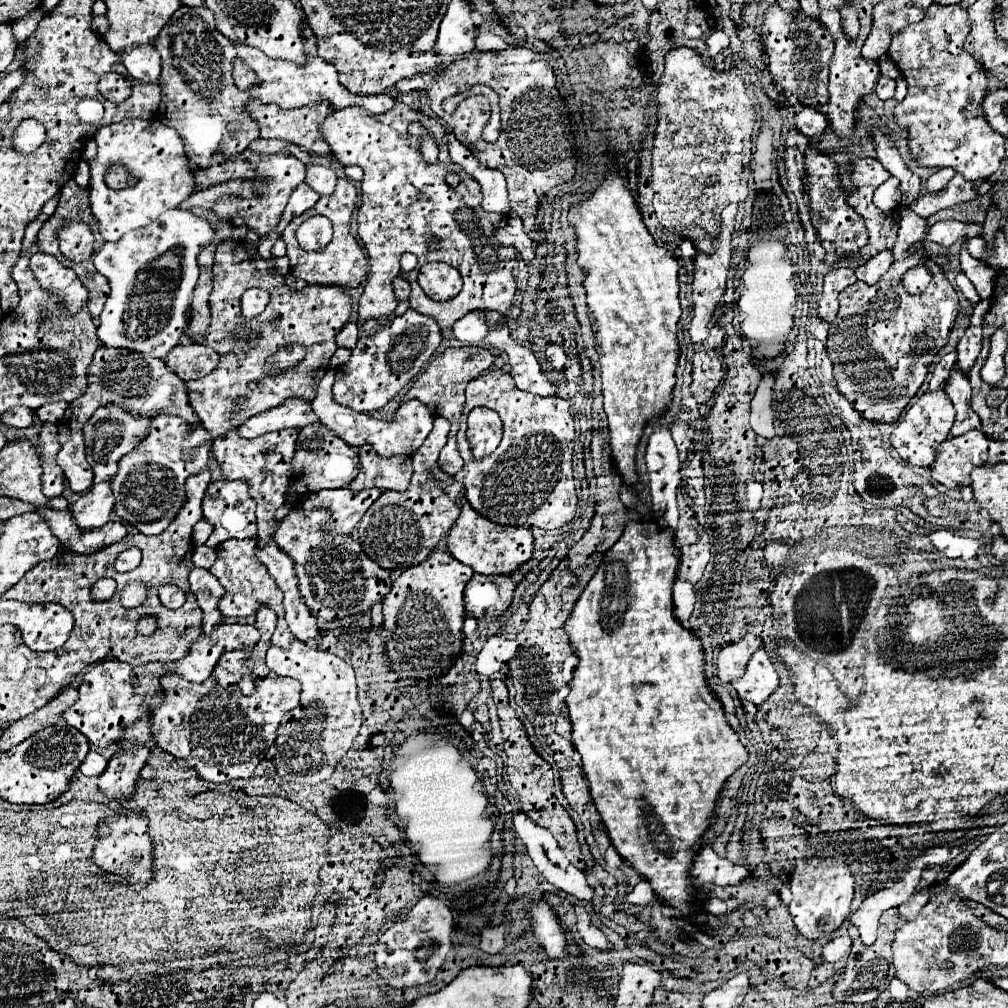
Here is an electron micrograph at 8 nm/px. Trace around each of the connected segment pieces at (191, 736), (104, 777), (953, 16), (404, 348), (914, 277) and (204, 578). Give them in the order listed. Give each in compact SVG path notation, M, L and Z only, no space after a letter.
M262 607L258 611L258 617L256 617L256 627L258 627L262 637L256 643L254 651L250 651L250 655L248 655L248 659L252 659L250 669L252 669L254 683L256 683L256 689L254 689L252 695L246 697L238 687L242 677L251 673L251 670L245 665L247 654L243 650L224 653L220 657L220 661L216 663L212 675L204 683L190 683L186 679L180 679L178 675L162 677L162 687L164 687L166 701L162 705L158 705L158 709L154 711L154 721L152 721L154 737L158 737L158 747L172 753L174 757L182 757L188 763L188 767L192 767L198 773L198 777L202 777L206 781L226 783L226 781L238 779L238 777L252 777L256 765L266 757L268 747L274 743L276 729L278 729L282 717L290 709L294 709L300 701L298 681L288 679L288 677L280 677L280 675L268 671L268 667L264 663L266 651L270 647L270 637L272 637L274 627L276 627L276 613L272 609Z
M116 749L108 761L106 771L98 777L98 787L108 795L128 795L134 791L134 783L140 777L140 769L148 759L148 749L134 749L134 753L122 753Z
M930 5L920 23L908 25L892 37L888 55L896 61L908 81L908 95L896 105L894 117L908 131L912 157L926 167L954 167L968 181L988 179L998 171L1006 139L984 119L980 103L986 95L986 71L962 49L970 21L960 5Z
M406 311L404 315L394 317L376 335L360 337L352 349L350 361L336 369L336 381L332 387L334 399L358 413L384 407L400 389L408 385L412 377L420 373L422 365L434 355L440 341L442 331L434 317L422 315L418 311Z
M920 263L920 265L916 265L916 267L912 267L912 269L908 269L908 271L904 273L902 283L904 283L904 289L906 289L910 295L918 295L918 293L922 293L922 291L928 287L930 277L932 277L932 275L930 275L930 271L926 269L926 265Z
M194 567L190 571L190 589L198 599L200 609L204 611L204 621L202 621L202 631L208 633L208 627L214 627L224 621L224 617L218 611L218 601L224 595L222 585L208 573L208 569L198 569Z

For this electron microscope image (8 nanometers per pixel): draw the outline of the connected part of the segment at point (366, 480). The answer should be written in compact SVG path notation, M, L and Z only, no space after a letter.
M370 445L360 449L360 473L348 485L352 491L362 491L368 487L406 491L412 475L410 457L378 457Z

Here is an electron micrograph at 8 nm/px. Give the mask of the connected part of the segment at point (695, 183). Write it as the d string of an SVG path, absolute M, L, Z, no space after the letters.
M690 47L668 51L664 73L656 85L656 99L658 121L650 181L654 211L662 227L690 239L696 249L712 253L722 209L748 197L752 129L758 117L756 99L740 75L716 71Z

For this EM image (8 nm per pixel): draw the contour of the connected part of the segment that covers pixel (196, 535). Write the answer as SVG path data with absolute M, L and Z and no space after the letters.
M202 519L198 525L194 525L192 539L194 539L196 545L202 545L202 543L206 543L206 539L210 537L210 533L212 533L212 525L210 525L206 519Z

